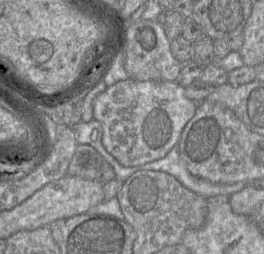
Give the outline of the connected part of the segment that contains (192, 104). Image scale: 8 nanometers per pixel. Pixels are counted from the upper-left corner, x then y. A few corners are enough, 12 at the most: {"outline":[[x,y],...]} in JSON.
{"outline":[[120,80],[93,101],[123,166],[165,157],[197,102],[175,82]]}

